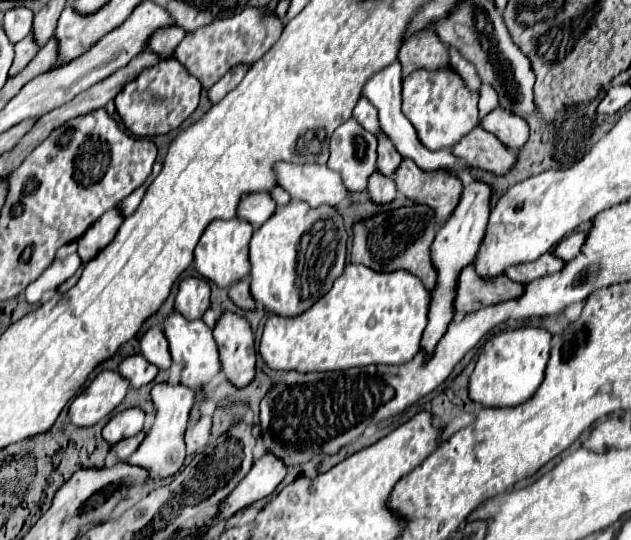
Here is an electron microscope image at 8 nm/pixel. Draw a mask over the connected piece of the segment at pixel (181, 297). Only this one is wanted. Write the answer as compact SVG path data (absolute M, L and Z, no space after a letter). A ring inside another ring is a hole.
M186 277L178 285L178 295L174 301L176 311L186 319L200 319L210 305L210 285L202 277Z

